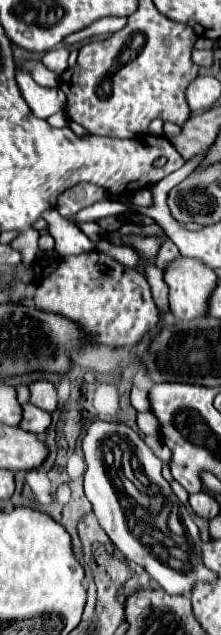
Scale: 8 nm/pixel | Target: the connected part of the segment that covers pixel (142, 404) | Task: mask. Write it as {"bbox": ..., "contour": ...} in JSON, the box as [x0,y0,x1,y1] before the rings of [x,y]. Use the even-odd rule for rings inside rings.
{"bbox":[131,386,151,412],"contour":[[[133,386],[133,390],[131,390],[131,404],[137,412],[149,412],[149,406],[151,406],[147,392],[139,390],[137,386]]]}

